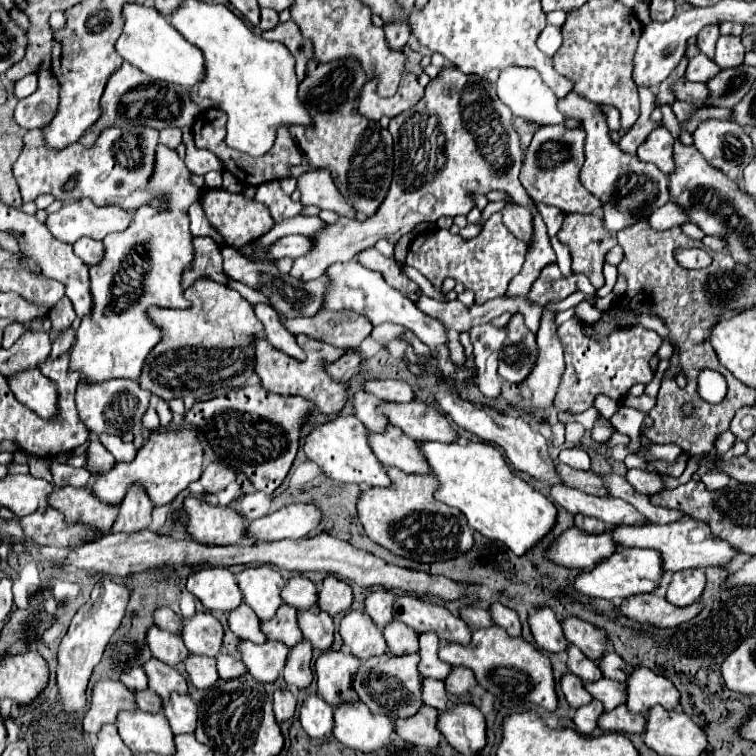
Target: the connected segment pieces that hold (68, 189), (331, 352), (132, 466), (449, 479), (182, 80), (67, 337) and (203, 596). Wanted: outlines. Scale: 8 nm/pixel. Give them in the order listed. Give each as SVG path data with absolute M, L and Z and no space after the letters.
M130 125L124 129L106 127L100 131L100 135L92 147L84 147L80 143L74 143L74 145L64 147L64 149L46 147L40 129L28 131L24 135L24 151L18 157L18 161L12 165L12 173L14 173L14 179L20 187L20 195L24 201L21 209L29 215L34 215L37 207L34 202L28 203L28 201L34 201L38 195L44 195L44 193L54 195L62 203L70 203L70 201L78 201L82 197L88 197L96 205L118 205L126 211L136 211L142 205L164 205L166 201L160 193L148 191L148 181L154 173L154 163L156 163L156 147L158 147L158 129L144 127L144 125Z
M296 337L298 345L306 351L306 361L294 361L292 357L286 357L282 351L274 349L268 341L258 341L258 345L254 345L258 349L258 365L256 365L256 373L262 379L262 385L270 391L270 393L278 393L278 395L298 395L304 397L308 401L312 401L322 413L330 415L330 413L340 413L346 399L348 399L348 383L344 381L336 381L326 373L326 367L334 361L338 361L348 349L336 349L332 345L326 345L322 341L314 341L310 337Z
M184 427L180 431L152 431L146 443L138 449L136 459L132 463L116 463L108 473L96 479L92 491L98 495L98 499L112 505L120 505L122 497L126 495L126 489L132 483L138 483L148 491L154 505L166 505L174 501L174 497L182 493L192 481L200 479L202 461L204 461L204 447L198 439L196 429Z
M420 443L434 477L440 481L438 499L460 509L468 525L492 541L502 541L514 555L522 557L544 539L556 525L556 505L532 485L516 477L500 451L488 443Z
M126 5L124 7L124 31L120 35L120 41L116 43L118 53L138 67L142 73L166 81L166 83L176 83L186 89L196 87L200 81L206 77L206 65L204 65L204 55L202 51L188 43L170 23L164 15L160 15L156 9L148 5Z
M67 328L52 343L50 357L58 358L62 353L67 352L75 341L76 332Z
M202 567L188 575L186 587L210 611L230 611L242 603L236 577L226 567Z

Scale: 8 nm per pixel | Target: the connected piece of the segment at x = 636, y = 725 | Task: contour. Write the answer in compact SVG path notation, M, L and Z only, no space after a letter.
M618 705L612 711L604 711L598 717L598 727L602 731L618 731L618 733L642 733L646 727L644 715L630 713L626 705Z

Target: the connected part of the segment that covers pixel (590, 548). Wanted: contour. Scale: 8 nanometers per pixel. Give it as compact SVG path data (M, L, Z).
M572 527L556 539L556 543L548 549L548 557L554 563L562 563L564 567L592 569L600 561L614 555L618 547L620 545L614 541L610 531L592 535Z

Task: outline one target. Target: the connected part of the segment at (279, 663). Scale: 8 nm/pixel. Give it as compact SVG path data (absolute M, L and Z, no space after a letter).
M240 641L238 653L242 655L242 663L246 671L256 681L272 683L282 673L290 649L280 641L264 641L260 645L250 641Z

